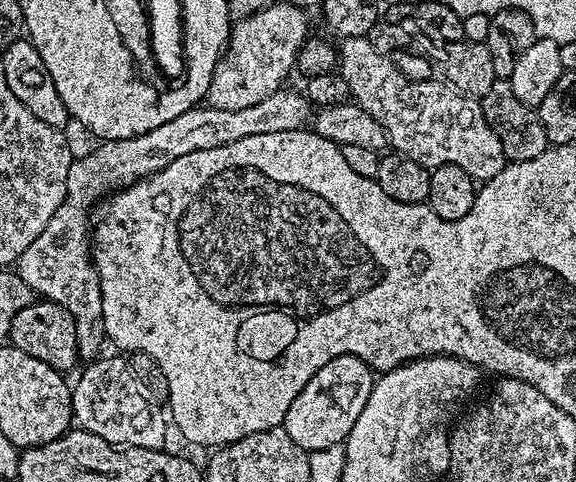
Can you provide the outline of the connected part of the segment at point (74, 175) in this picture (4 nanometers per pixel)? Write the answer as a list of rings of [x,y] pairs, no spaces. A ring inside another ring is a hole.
[[[282,88],[274,92],[274,96],[266,96],[258,104],[250,104],[250,108],[214,108],[201,104],[195,110],[182,112],[182,116],[174,116],[167,124],[161,124],[150,132],[142,132],[142,136],[130,136],[126,140],[101,141],[100,146],[93,148],[89,154],[77,157],[70,164],[70,172],[66,180],[66,196],[64,203],[50,216],[50,224],[38,232],[34,244],[22,252],[18,263],[18,273],[35,295],[49,302],[65,306],[76,319],[76,345],[81,359],[92,360],[101,353],[100,345],[105,345],[104,317],[102,316],[102,288],[96,272],[96,263],[92,261],[90,249],[90,222],[88,226],[88,209],[95,202],[103,203],[113,192],[123,190],[125,186],[133,186],[141,178],[149,178],[162,168],[166,168],[178,156],[190,156],[190,152],[202,152],[206,148],[222,148],[234,144],[238,140],[246,140],[246,136],[266,136],[266,132],[290,132],[301,129],[310,118],[310,103],[303,93]]]

